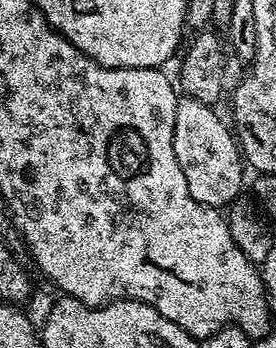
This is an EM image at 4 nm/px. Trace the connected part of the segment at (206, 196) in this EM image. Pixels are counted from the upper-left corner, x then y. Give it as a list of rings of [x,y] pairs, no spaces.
[[[183,96],[176,107],[174,150],[176,163],[180,163],[180,171],[184,171],[184,179],[188,182],[192,199],[196,199],[196,203],[201,205],[210,205],[213,209],[221,210],[222,205],[230,207],[239,200],[244,158],[231,126],[227,122],[225,125],[214,112],[211,106]]]

